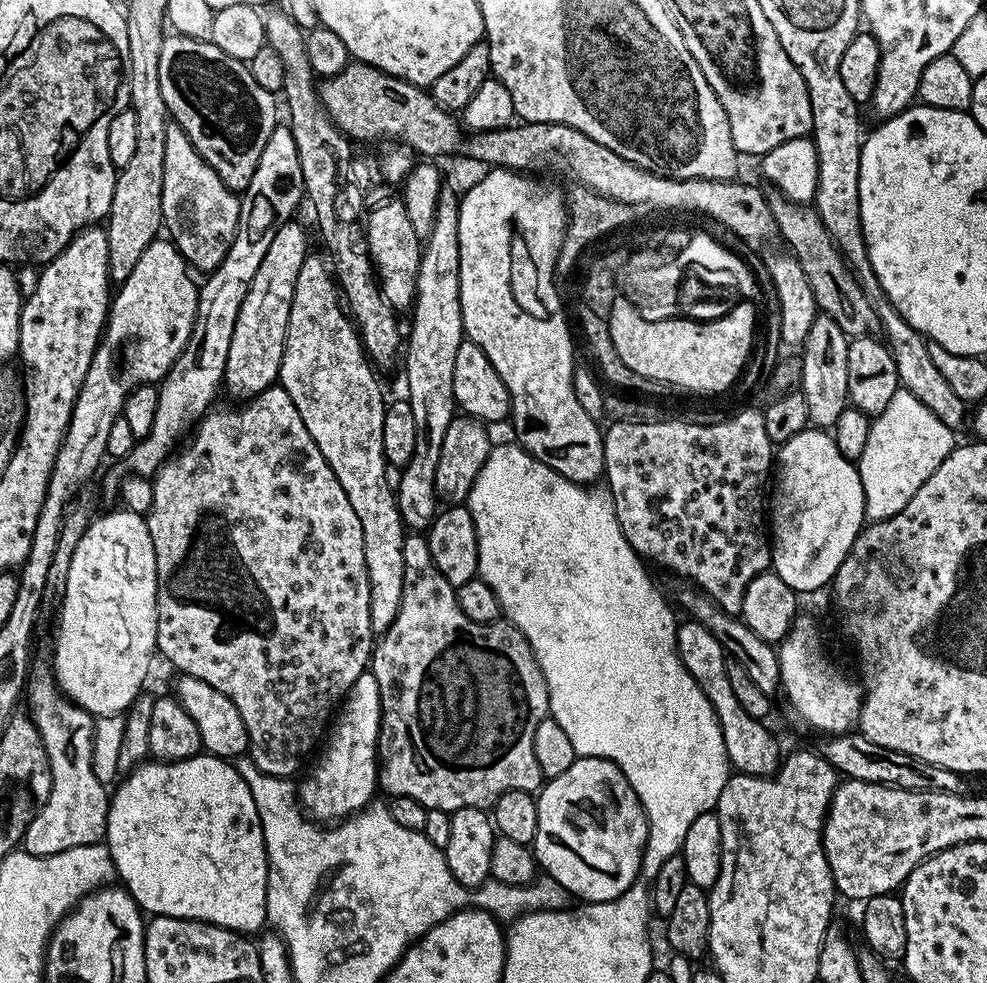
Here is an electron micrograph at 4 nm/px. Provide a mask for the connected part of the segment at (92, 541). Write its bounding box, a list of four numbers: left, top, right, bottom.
[50,510,158,718]

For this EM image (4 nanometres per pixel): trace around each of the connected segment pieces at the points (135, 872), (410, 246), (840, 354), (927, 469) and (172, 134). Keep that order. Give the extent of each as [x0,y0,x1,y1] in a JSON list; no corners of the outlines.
[[106,754,268,934],[366,194,422,310],[798,315,850,430],[858,390,953,522],[162,122,240,273]]

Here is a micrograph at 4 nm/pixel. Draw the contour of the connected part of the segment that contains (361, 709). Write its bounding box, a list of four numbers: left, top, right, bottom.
[298,670,380,822]

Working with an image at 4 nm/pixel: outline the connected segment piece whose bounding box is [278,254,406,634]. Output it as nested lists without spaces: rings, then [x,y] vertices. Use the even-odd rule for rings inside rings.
[[[309,254],[302,262],[290,306],[290,322],[286,330],[278,384],[286,390],[286,394],[290,394],[290,402],[298,406],[298,414],[302,414],[306,430],[310,430],[310,438],[314,438],[318,450],[322,450],[322,458],[326,458],[330,470],[334,470],[334,478],[342,482],[342,490],[346,490],[346,498],[350,498],[350,506],[354,506],[354,514],[358,514],[358,522],[362,522],[362,550],[366,553],[366,574],[370,586],[370,626],[373,633],[383,634],[398,616],[398,606],[402,606],[402,578],[406,575],[406,561],[402,558],[406,527],[399,514],[396,492],[389,483],[389,469],[383,454],[386,399],[380,393],[380,384],[372,373],[373,365],[364,351],[353,321],[342,307],[337,281],[325,257],[321,256]]]

